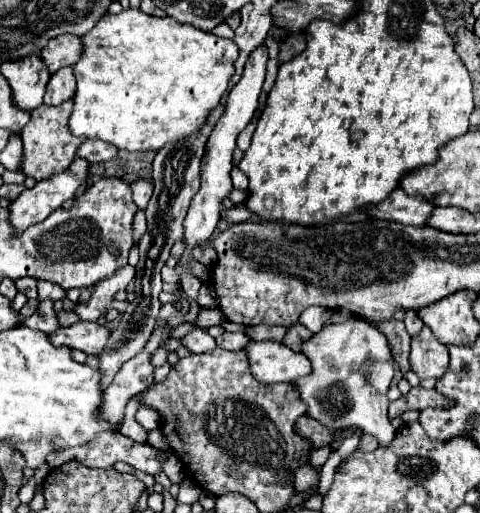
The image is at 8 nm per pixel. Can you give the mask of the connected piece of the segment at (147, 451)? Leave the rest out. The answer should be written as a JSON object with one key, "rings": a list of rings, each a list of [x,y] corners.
{"rings":[[[99,434],[93,442],[89,442],[87,446],[77,446],[77,448],[71,448],[71,450],[63,450],[61,454],[51,454],[49,456],[49,466],[61,466],[65,462],[71,462],[71,460],[77,460],[89,468],[113,468],[115,462],[127,462],[131,464],[133,468],[141,470],[141,472],[147,472],[147,474],[157,474],[161,472],[161,466],[163,466],[163,460],[157,460],[161,454],[159,448],[147,444],[147,442],[135,442],[123,434]]]}

